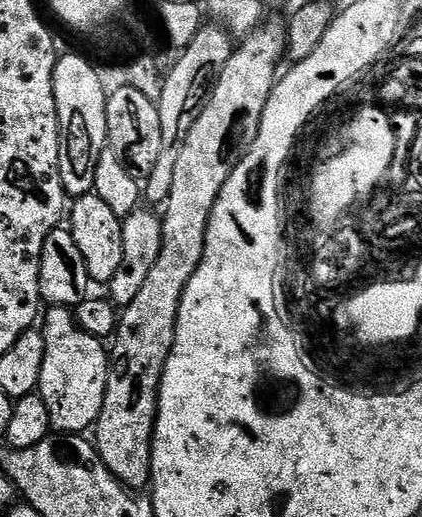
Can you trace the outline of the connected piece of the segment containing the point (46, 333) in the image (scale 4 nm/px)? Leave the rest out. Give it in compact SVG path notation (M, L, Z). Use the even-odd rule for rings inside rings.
M69 307L46 308L40 331L45 350L43 375L39 375L37 388L43 403L47 403L49 424L61 435L84 434L96 426L103 411L103 399L109 382L110 350L102 338L87 335L87 331L79 327L74 310Z

